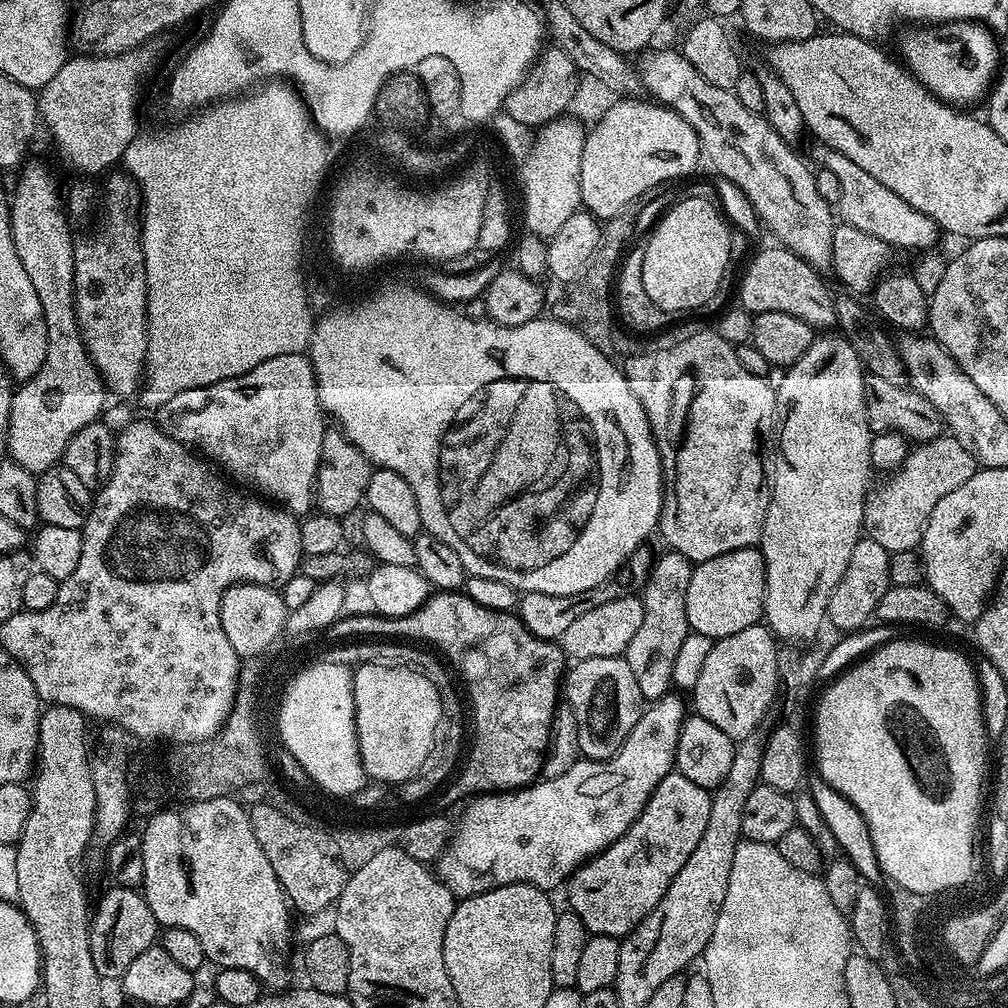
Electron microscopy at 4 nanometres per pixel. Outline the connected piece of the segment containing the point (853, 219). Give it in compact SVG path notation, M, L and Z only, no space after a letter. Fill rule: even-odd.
M816 142L813 143L810 160L813 165L828 168L838 178L838 190L840 191L840 203L838 216L841 221L858 230L866 230L874 234L874 238L882 238L890 246L900 248L916 248L915 250L932 250L937 247L936 239L942 236L941 229L936 227L935 222L926 218L922 210L914 210L910 202L902 202L890 186L882 186L878 178L866 174L862 166L854 166L850 158L833 152L830 146Z

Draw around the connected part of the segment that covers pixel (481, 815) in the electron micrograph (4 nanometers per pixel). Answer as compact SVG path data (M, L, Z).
M675 694L666 695L641 711L634 730L630 730L626 742L609 760L582 758L558 778L541 779L519 790L475 797L461 814L460 825L457 828L455 825L443 854L435 861L436 875L456 898L476 896L500 884L532 884L545 890L553 890L559 884L561 887L585 860L597 856L626 834L638 814L642 814L658 782L673 771L678 734L685 719L683 702Z

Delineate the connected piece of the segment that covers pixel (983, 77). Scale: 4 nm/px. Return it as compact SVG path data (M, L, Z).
M974 20L928 26L921 32L924 32L921 36L912 36L900 44L904 51L902 60L908 71L947 104L972 106L968 104L975 100L983 101L993 87L1002 64L997 37Z

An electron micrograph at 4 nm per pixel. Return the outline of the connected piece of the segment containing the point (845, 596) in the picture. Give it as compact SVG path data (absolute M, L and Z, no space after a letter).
M867 534L861 535L860 541L850 553L850 562L846 562L846 570L842 570L842 578L838 578L838 586L834 586L834 594L830 594L828 603L829 625L833 624L840 634L853 633L863 629L873 619L878 602L882 602L882 594L891 588L893 583L890 578L890 558L892 553L874 542Z

